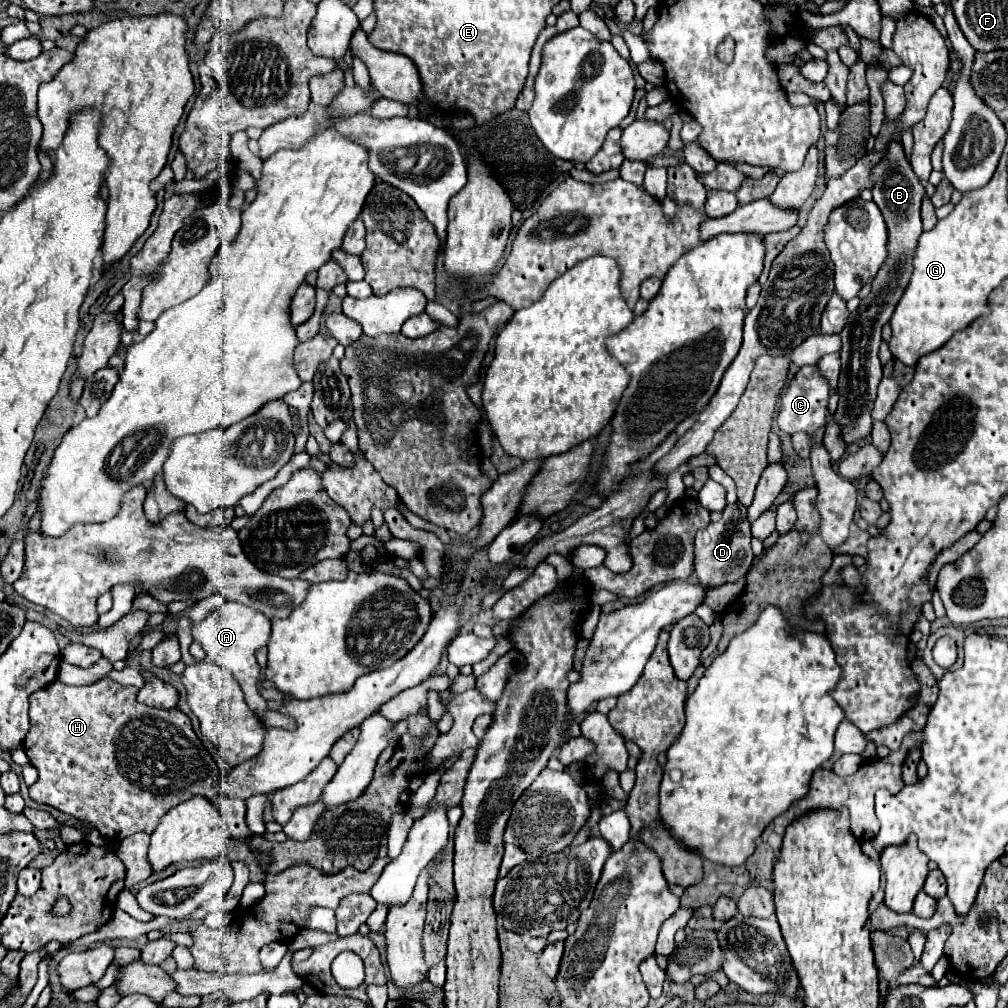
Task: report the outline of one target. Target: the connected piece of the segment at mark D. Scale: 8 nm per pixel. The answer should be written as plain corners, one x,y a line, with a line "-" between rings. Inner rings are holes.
736,502
728,504
722,512
720,522
712,522
710,526
696,532
696,560
694,560
694,574
700,582
710,586
722,586
726,582
736,582
740,576
744,576
750,568
750,562
754,560
752,548
750,548
750,522
746,518
746,506

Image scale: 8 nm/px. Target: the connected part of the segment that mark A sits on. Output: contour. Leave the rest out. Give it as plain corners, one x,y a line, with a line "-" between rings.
226,602
220,612
216,610
206,620
196,622
192,628
192,634
194,634
194,640
202,644
204,652
206,652
206,662
214,662
214,664
220,664
222,668
228,668
228,672
232,672
234,678
238,680
238,684
246,696
246,704
254,712
264,714
268,710
268,706
266,706
266,700
258,692
260,666
256,662
254,652
268,644
270,620
262,612
256,612
250,606
244,606
238,602

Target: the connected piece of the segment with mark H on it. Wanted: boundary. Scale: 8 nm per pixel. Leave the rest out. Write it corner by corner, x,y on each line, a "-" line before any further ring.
108,676
92,686
68,686
56,680
48,684
48,688
34,692
28,698
32,732
28,732
24,740
24,752
40,778
30,786
30,798
36,804
48,804
64,814
88,820
108,842
120,842
136,832
150,834
170,808
192,796
204,796
218,806
228,824
230,838
250,844
254,834
246,826
246,804
244,800
230,800
222,794
218,786
222,772
194,734
190,718
178,708
158,710
140,704
136,694
136,686
122,686

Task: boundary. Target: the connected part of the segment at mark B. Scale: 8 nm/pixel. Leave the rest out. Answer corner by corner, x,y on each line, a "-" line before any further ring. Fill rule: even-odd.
888,144
888,154
882,158
882,162
874,168
872,180
876,182
872,194
874,202
880,208
886,228
888,228
888,260
880,266
880,272
872,280
870,296
860,300
860,306
856,312
850,314
848,324
840,332
842,336
842,372
840,372
840,404
834,414
834,420
842,426
842,436
848,446
854,446
862,442
866,436
870,436
872,430
872,404
876,400
876,388
882,380
882,366
878,360
878,346
882,342
880,330
890,320
900,296
904,294
904,288
908,286
908,280
912,276
912,256
918,248
918,238
922,234
922,220
920,220
920,202
924,196
924,188
918,182
916,174
912,172
912,166
904,154
902,144

